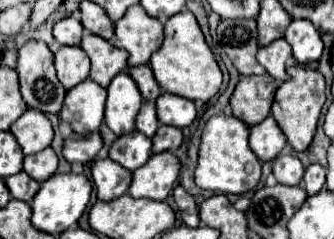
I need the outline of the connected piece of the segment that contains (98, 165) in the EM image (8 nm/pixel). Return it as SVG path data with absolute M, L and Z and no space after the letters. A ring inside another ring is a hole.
M109 158L95 160L91 166L91 176L93 176L93 184L97 188L97 198L103 202L123 196L133 178L133 174L127 168L115 164Z

